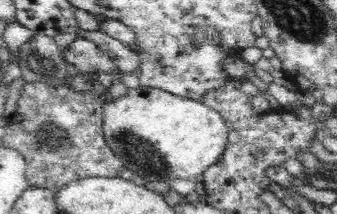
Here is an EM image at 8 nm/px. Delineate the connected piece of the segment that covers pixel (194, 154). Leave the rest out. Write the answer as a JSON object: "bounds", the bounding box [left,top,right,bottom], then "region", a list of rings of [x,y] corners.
{"bounds":[103,85,228,182],"region":[[[139,85],[127,93],[104,104],[103,131],[106,143],[124,166],[150,182],[167,182],[176,178],[194,180],[206,172],[208,166],[216,164],[228,144],[228,127],[222,115],[202,102],[170,94],[157,88]]]}

